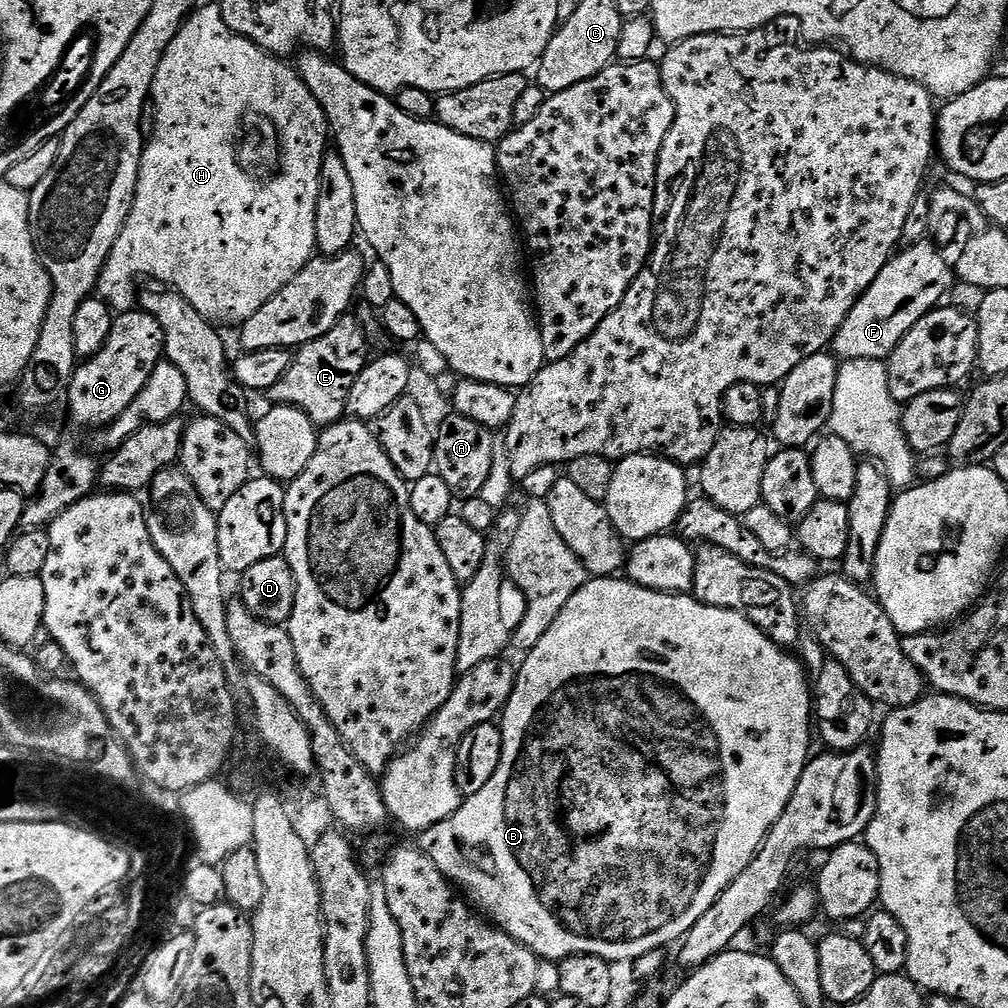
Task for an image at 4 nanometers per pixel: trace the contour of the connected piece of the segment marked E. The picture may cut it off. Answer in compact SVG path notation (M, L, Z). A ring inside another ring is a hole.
M346 314L322 338L314 338L314 342L306 342L302 347L295 349L292 365L282 379L266 394L273 405L296 407L310 418L317 429L329 428L345 419L348 407L350 386L354 386L354 378L362 374L368 364L368 336L364 328L352 317Z

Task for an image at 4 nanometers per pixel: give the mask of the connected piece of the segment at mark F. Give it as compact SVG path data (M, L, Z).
M917 242L897 251L878 278L874 278L872 285L858 298L846 322L842 322L830 345L831 351L841 361L887 361L904 335L943 301L940 299L951 290L952 280L953 265L935 243Z

